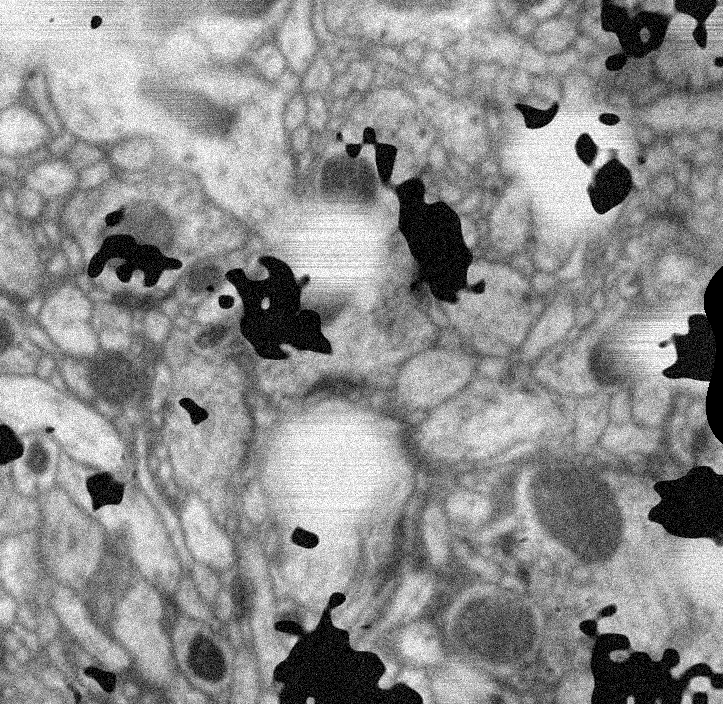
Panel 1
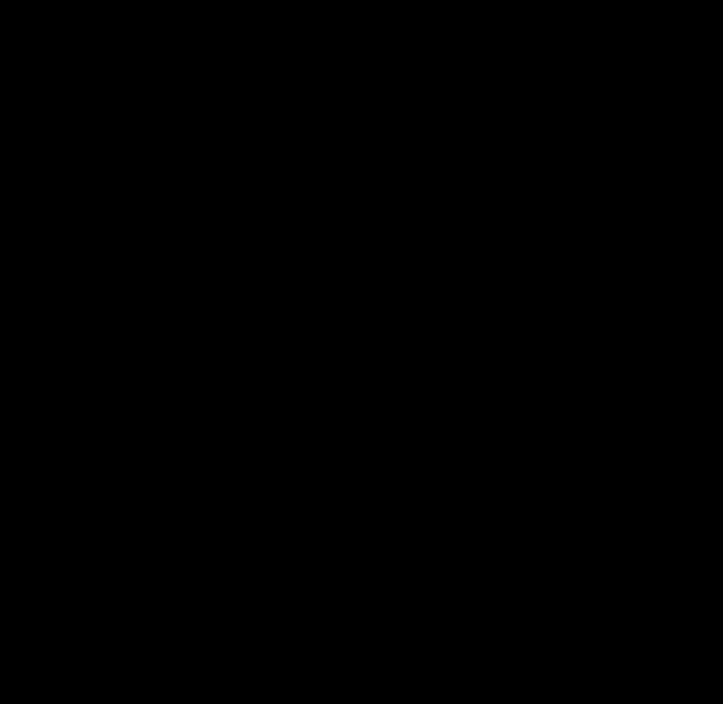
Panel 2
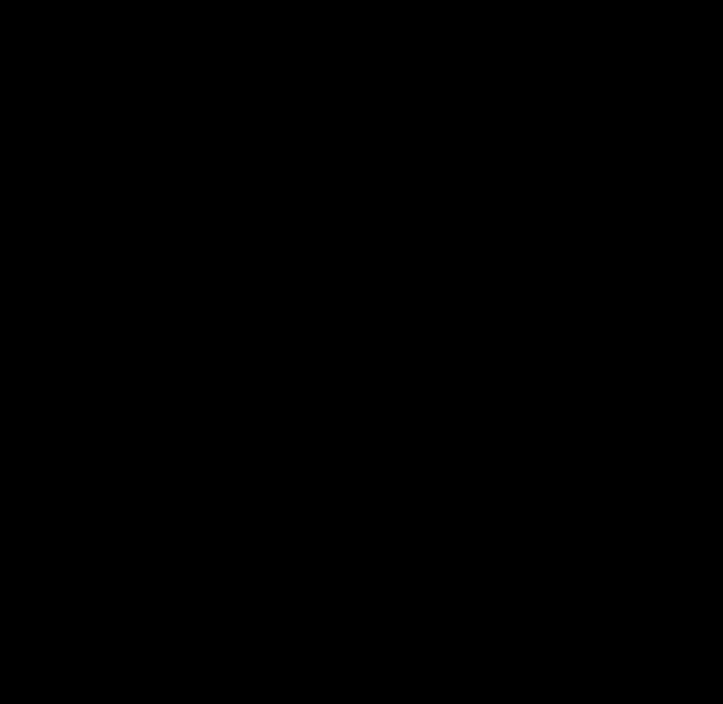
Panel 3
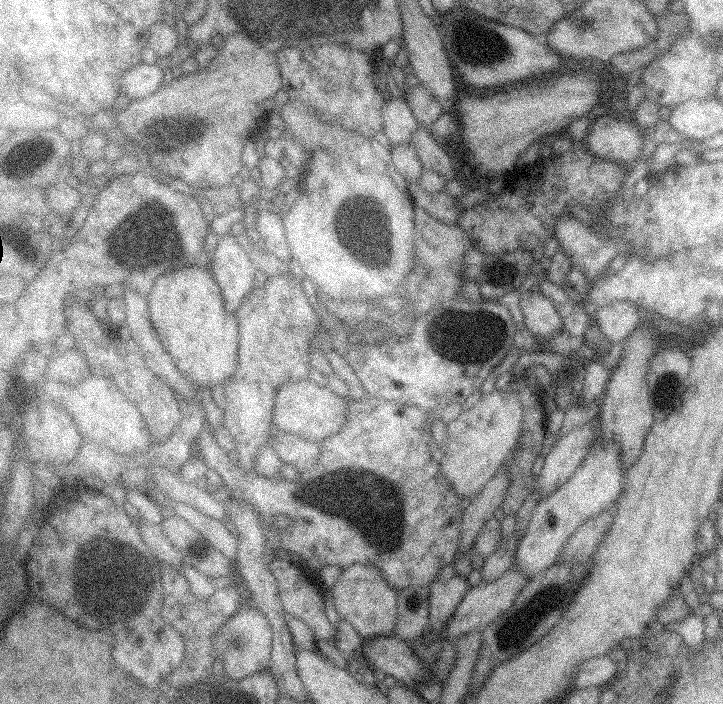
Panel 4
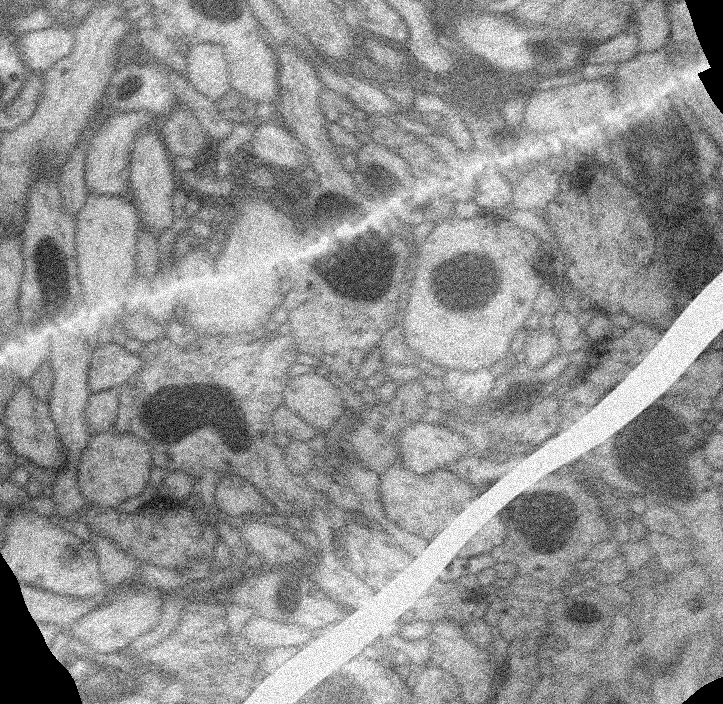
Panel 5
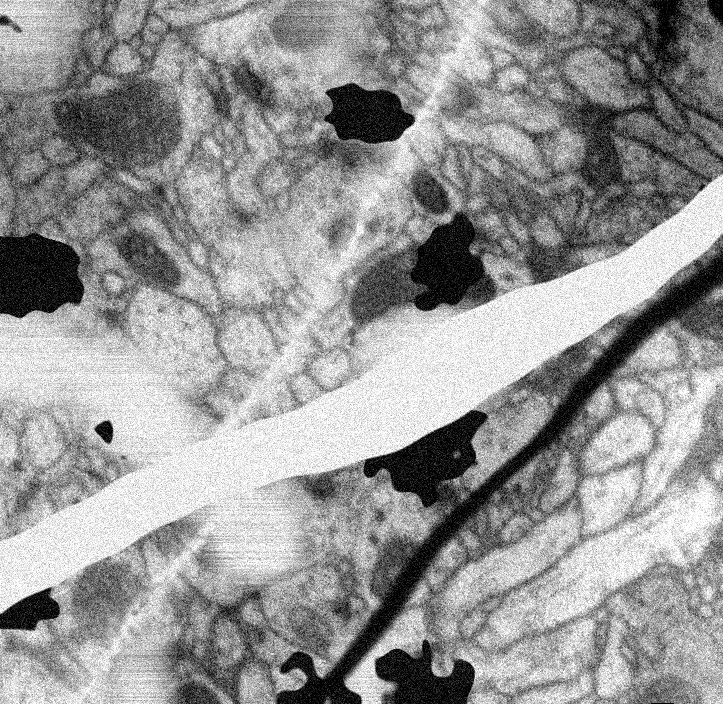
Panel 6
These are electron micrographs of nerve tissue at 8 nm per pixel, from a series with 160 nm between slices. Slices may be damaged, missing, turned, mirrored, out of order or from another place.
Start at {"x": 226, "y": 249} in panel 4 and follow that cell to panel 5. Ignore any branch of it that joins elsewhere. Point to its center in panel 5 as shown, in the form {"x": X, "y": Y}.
{"x": 421, "y": 445}

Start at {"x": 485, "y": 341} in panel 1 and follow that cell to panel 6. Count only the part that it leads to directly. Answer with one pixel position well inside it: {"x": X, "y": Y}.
{"x": 179, "y": 336}

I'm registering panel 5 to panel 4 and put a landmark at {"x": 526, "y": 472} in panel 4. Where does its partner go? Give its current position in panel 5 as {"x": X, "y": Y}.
{"x": 176, "y": 267}

